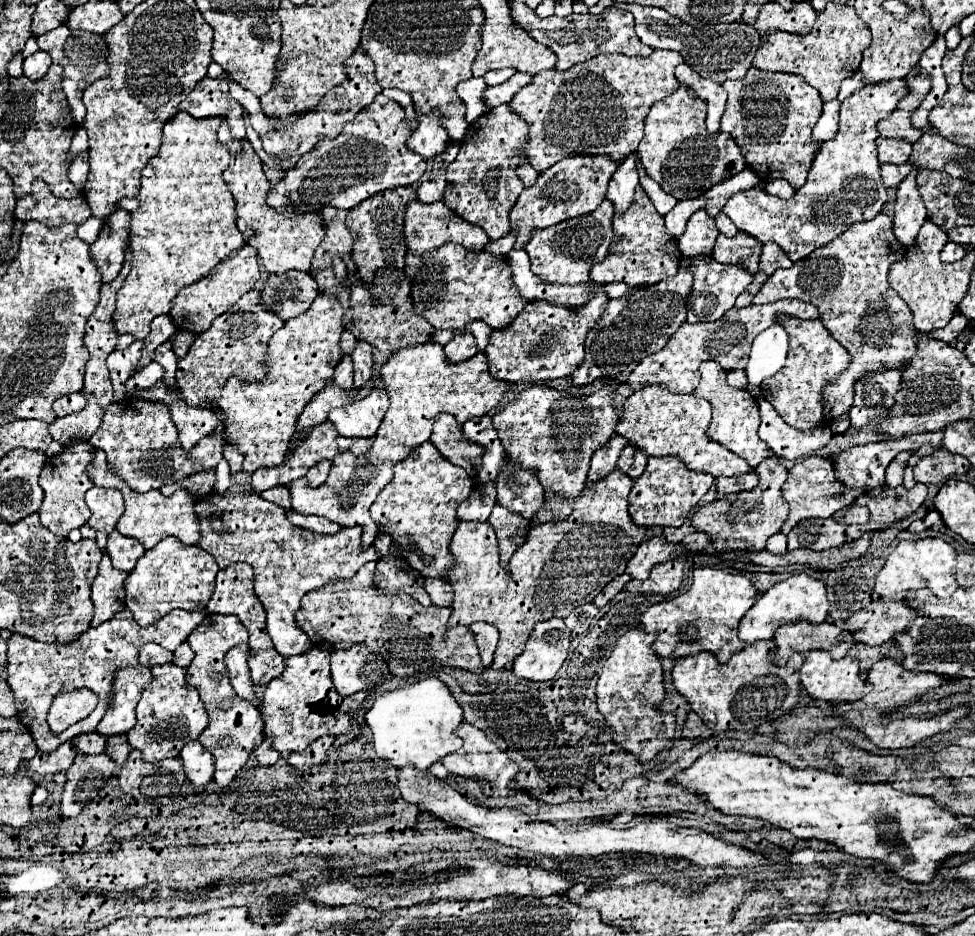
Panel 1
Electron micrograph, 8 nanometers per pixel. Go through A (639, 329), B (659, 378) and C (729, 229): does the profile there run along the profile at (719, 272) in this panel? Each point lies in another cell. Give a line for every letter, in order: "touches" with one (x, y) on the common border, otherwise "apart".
A: touches (689, 291)
B: touches (711, 321)
C: apart

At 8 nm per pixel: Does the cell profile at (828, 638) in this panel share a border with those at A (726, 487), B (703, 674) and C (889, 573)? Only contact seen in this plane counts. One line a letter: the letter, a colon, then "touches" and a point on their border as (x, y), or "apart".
A: apart
B: touches (774, 645)
C: apart

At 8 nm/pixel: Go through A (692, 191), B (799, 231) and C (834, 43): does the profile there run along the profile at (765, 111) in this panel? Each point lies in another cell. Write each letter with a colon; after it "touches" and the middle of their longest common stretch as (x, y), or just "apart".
A: touches (737, 146)
B: touches (809, 171)
C: touches (794, 74)

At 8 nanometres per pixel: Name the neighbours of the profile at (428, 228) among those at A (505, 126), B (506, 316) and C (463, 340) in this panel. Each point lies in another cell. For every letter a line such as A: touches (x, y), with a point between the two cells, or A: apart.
A: touches (465, 219)
B: touches (446, 243)
C: apart

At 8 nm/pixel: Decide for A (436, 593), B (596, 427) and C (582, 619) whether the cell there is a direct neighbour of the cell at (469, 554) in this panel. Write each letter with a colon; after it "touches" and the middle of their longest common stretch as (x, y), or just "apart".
A: touches (452, 586)
B: touches (561, 519)
C: touches (576, 607)

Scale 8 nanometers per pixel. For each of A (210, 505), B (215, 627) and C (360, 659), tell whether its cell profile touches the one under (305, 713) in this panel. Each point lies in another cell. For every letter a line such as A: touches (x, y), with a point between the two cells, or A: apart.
A: touches (293, 655)
B: touches (263, 720)
C: touches (333, 684)

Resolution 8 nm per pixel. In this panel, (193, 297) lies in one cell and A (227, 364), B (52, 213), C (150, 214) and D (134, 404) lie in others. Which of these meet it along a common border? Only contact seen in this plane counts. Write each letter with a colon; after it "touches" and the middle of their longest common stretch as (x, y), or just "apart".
A: touches (224, 311)
B: apart
C: touches (192, 283)
D: apart

